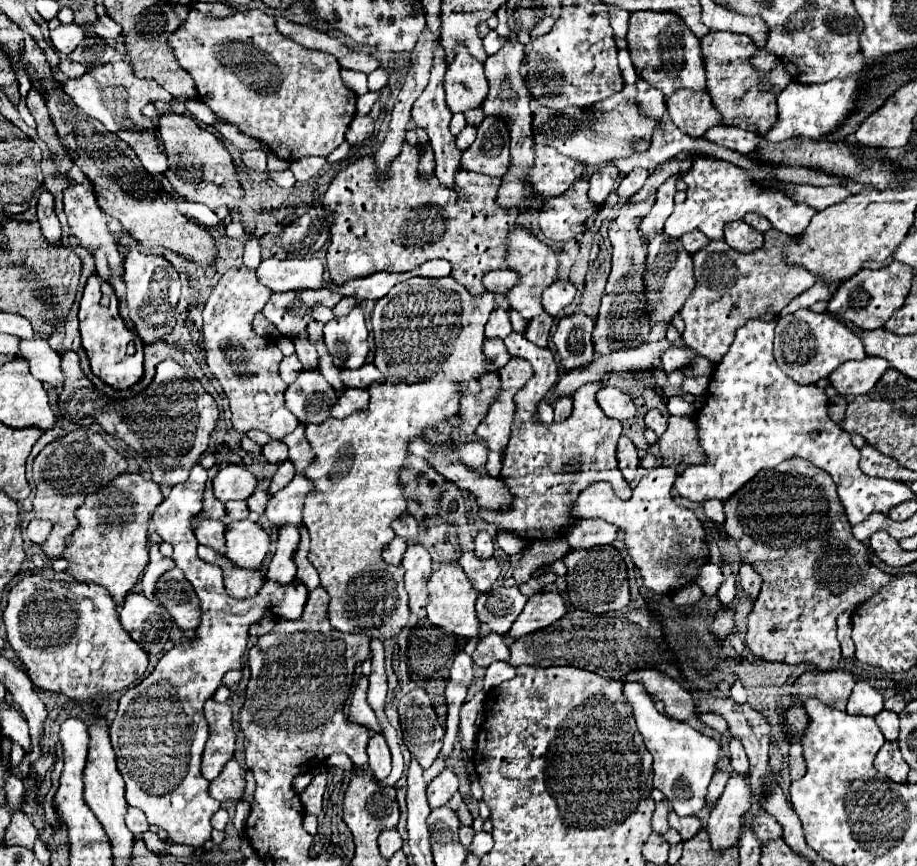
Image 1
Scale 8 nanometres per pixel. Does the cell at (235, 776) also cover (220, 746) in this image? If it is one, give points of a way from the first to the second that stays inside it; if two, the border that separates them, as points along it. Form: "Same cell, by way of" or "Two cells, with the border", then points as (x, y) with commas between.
Two cells, with the border (210, 780), (216, 779), (218, 777), (218, 774), (223, 770), (223, 767), (231, 760), (231, 757), (234, 756)

